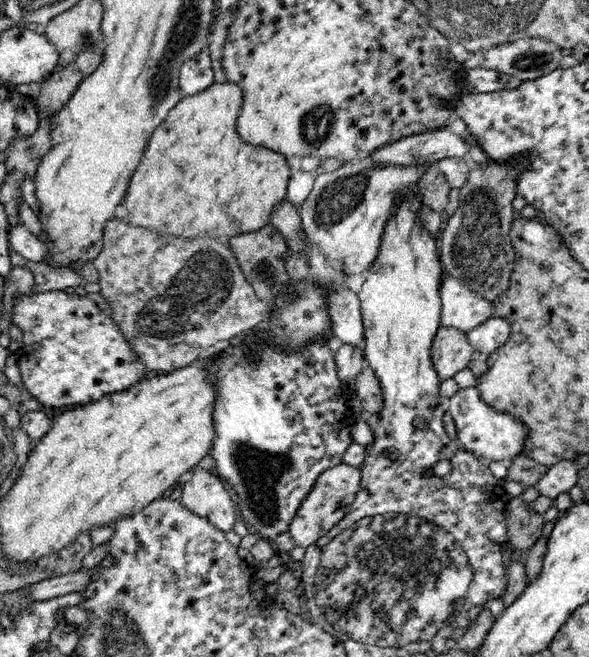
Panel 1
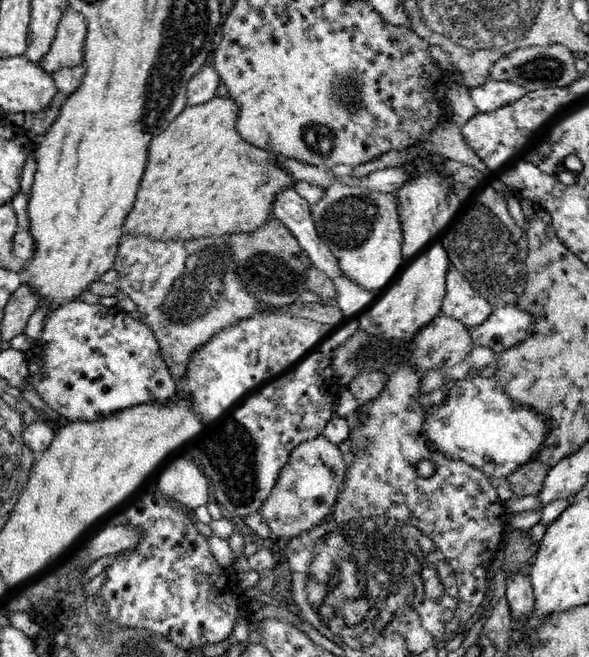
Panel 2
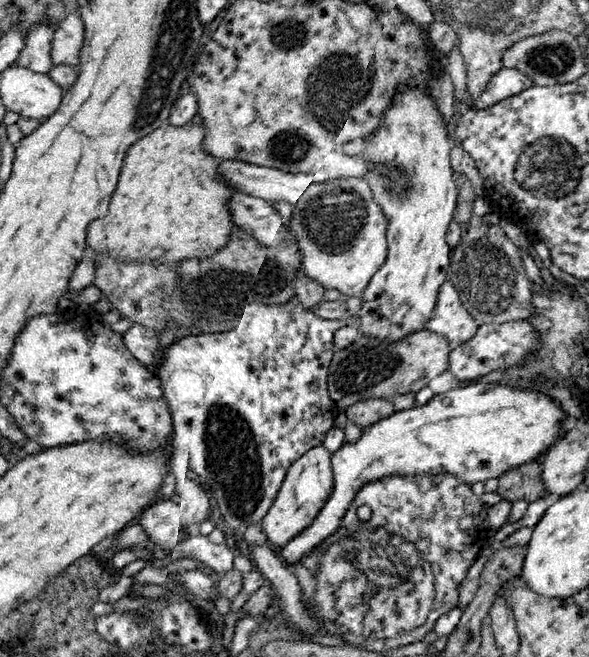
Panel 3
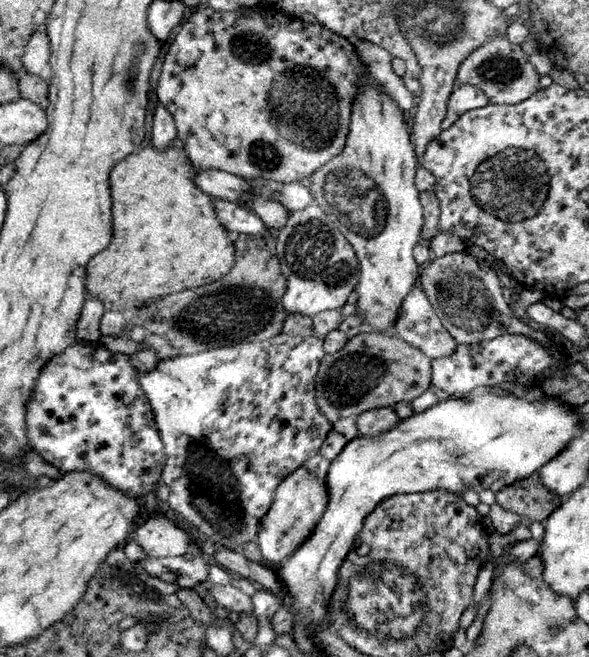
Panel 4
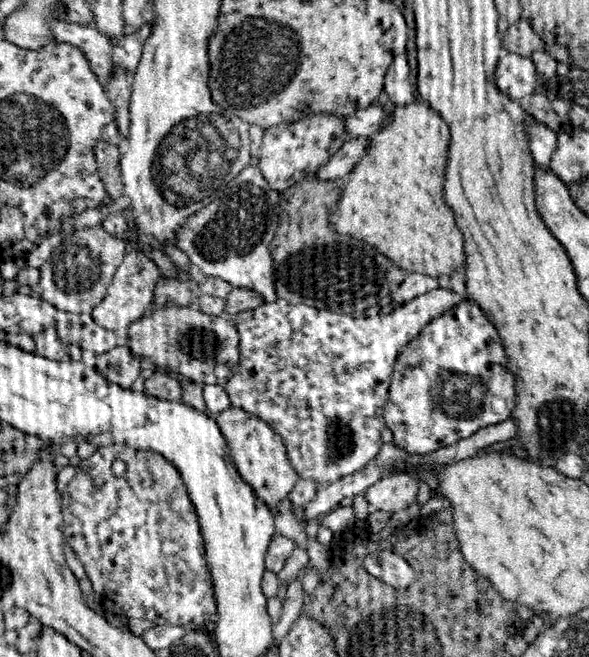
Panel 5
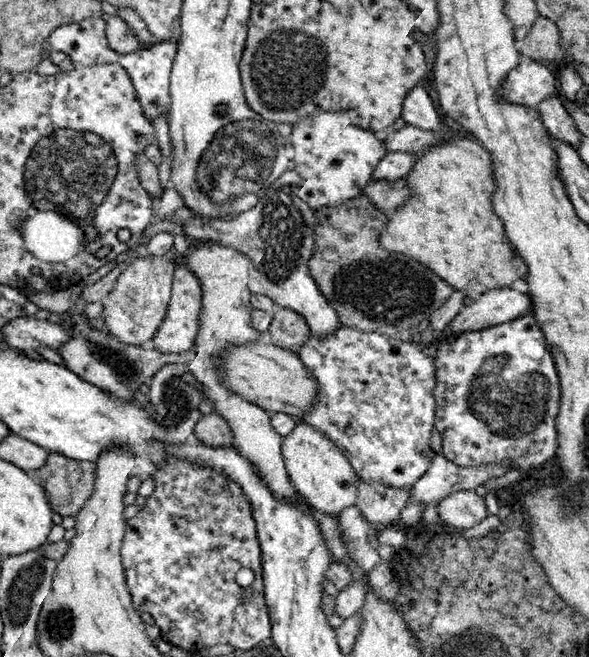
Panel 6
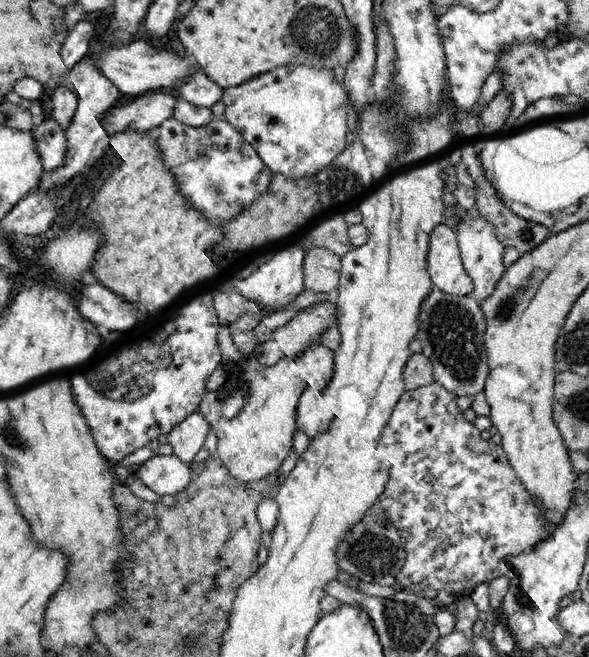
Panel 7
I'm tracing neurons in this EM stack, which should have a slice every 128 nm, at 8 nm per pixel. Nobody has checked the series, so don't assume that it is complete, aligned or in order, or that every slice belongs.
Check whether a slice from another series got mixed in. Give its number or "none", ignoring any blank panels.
none

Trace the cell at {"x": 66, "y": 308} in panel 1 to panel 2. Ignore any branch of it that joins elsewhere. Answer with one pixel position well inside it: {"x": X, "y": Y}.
{"x": 93, "y": 357}

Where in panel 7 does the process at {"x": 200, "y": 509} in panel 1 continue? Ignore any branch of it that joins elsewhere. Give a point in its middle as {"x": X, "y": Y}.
{"x": 165, "y": 475}

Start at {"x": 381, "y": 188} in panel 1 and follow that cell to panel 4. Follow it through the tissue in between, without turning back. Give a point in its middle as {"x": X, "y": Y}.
{"x": 322, "y": 269}

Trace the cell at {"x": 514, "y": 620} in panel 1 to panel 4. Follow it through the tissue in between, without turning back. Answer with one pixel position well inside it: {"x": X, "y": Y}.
{"x": 585, "y": 536}

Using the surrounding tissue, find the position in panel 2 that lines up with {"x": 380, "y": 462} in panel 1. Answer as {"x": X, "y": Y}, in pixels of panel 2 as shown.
{"x": 363, "y": 448}

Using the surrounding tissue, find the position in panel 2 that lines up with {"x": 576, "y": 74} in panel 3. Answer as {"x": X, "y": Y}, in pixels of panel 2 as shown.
{"x": 573, "y": 80}

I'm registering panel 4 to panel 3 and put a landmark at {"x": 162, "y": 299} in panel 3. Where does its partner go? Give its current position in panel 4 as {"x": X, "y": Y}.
{"x": 172, "y": 322}

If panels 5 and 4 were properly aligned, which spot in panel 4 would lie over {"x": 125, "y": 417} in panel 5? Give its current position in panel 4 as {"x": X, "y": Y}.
{"x": 420, "y": 457}

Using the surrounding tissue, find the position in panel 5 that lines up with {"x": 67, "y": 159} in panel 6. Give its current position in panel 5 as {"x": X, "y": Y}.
{"x": 21, "y": 131}

